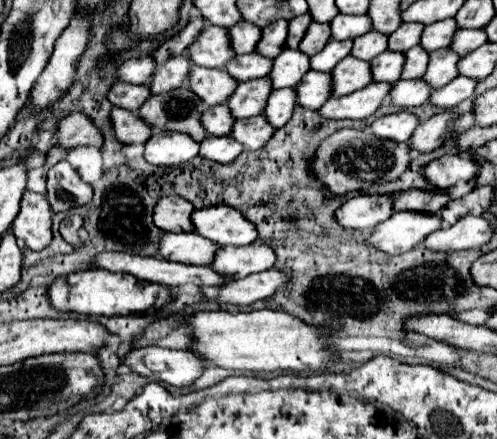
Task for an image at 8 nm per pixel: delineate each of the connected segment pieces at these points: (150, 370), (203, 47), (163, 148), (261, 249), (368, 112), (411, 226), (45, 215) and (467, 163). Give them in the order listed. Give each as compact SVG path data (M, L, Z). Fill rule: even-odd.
M158 346L132 348L120 364L126 364L134 374L162 380L172 386L188 386L200 378L204 362L190 350L168 350Z
M206 24L196 40L188 46L190 62L204 68L224 68L232 56L236 54L232 48L228 48L226 28L216 28L210 24Z
M154 130L146 142L144 158L154 166L178 166L198 156L200 144L178 132Z
M252 242L248 246L224 246L216 252L210 268L226 278L242 278L264 272L274 266L276 254L268 244Z
M368 84L368 88L362 88L358 92L352 92L348 96L336 98L336 100L328 100L318 112L322 118L326 120L364 120L368 116L372 116L380 104L386 100L388 96L388 88L392 88L392 84Z
M394 212L388 220L374 228L366 244L380 252L404 254L422 244L424 236L438 230L440 226L442 220L436 214L424 216L420 212Z
M24 190L20 212L12 222L12 234L30 250L42 250L52 240L52 210L44 194Z
M446 154L446 156L422 166L422 176L434 188L446 190L460 180L464 180L464 182L472 180L478 174L478 168L480 168L478 162L472 160L470 156Z

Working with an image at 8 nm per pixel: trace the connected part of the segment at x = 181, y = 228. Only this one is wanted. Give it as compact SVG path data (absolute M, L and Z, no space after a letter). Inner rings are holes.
M164 196L156 202L154 206L154 224L164 230L164 232L192 232L192 222L190 222L190 214L192 214L194 206L182 198L182 196Z

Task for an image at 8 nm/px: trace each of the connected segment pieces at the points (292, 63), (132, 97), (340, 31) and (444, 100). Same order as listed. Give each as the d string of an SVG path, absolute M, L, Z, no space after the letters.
M284 48L276 60L272 60L272 68L268 78L272 80L272 90L278 88L292 88L300 82L304 72L310 70L310 58L300 50Z
M114 84L106 98L112 106L136 112L136 108L140 108L140 104L144 104L144 100L150 96L148 88L144 88L144 84L136 86L136 84Z
M338 14L330 22L330 40L354 40L356 36L362 36L364 32L370 32L372 26L368 22L368 16L344 16Z
M458 76L454 78L450 84L446 84L444 88L438 88L430 94L430 104L432 106L438 106L438 108L454 108L456 104L460 104L462 100L470 98L474 88L476 88L476 80L468 80L464 76Z

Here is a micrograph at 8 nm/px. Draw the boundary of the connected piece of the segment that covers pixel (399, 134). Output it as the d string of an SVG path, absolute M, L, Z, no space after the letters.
M406 110L382 116L370 124L374 136L380 136L380 140L396 140L396 142L408 142L412 132L418 126L418 118Z

